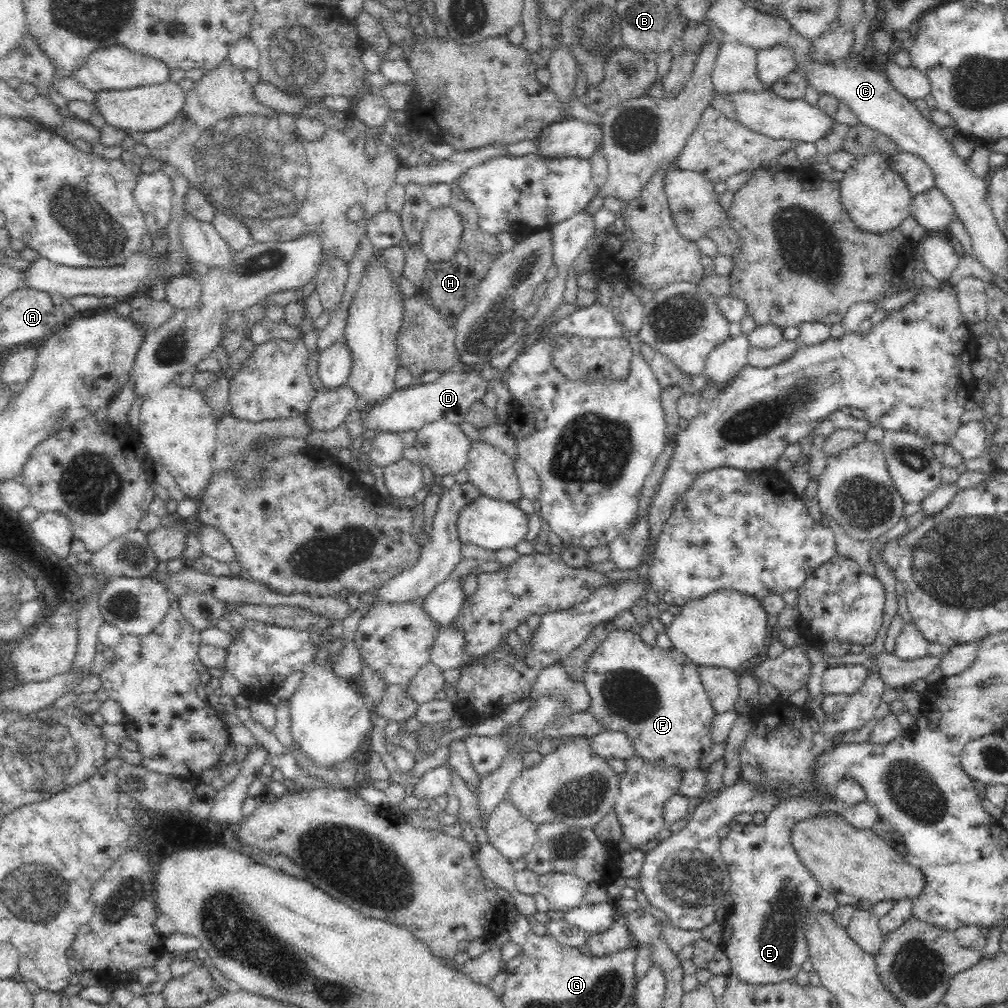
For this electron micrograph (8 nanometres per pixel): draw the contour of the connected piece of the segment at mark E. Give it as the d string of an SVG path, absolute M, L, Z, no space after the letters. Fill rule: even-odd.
M835 794L797 795L778 803L766 817L764 826L750 824L731 825L730 831L721 838L719 850L724 863L729 869L731 886L729 894L731 904L722 920L722 938L720 948L725 952L730 962L730 975L736 975L742 983L759 985L760 983L777 983L784 980L794 980L802 969L802 964L809 957L808 939L806 939L806 920L816 911L833 913L839 906L838 901L820 886L811 873L800 861L795 849L791 846L791 829L802 820L838 812L838 802Z

